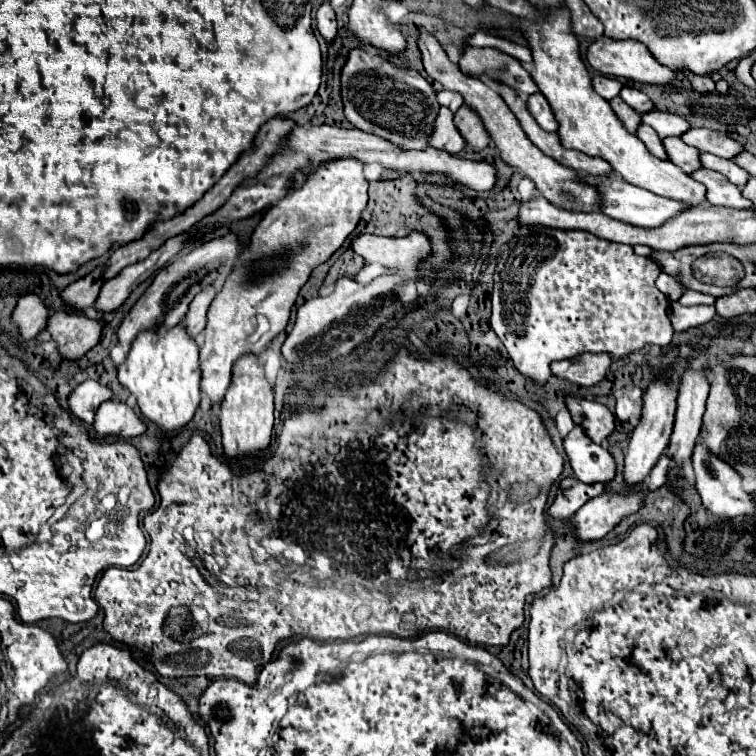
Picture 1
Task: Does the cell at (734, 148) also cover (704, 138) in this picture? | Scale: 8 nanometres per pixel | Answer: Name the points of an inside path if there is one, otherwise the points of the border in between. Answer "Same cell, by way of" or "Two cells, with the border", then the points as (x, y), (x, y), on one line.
Same cell, by way of (717, 150)

